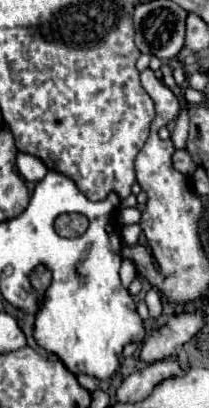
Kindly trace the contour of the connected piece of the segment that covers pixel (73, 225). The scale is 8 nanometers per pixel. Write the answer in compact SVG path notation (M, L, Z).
M72 213L72 215L60 215L56 219L56 231L64 237L80 237L88 227L88 219L84 215Z

